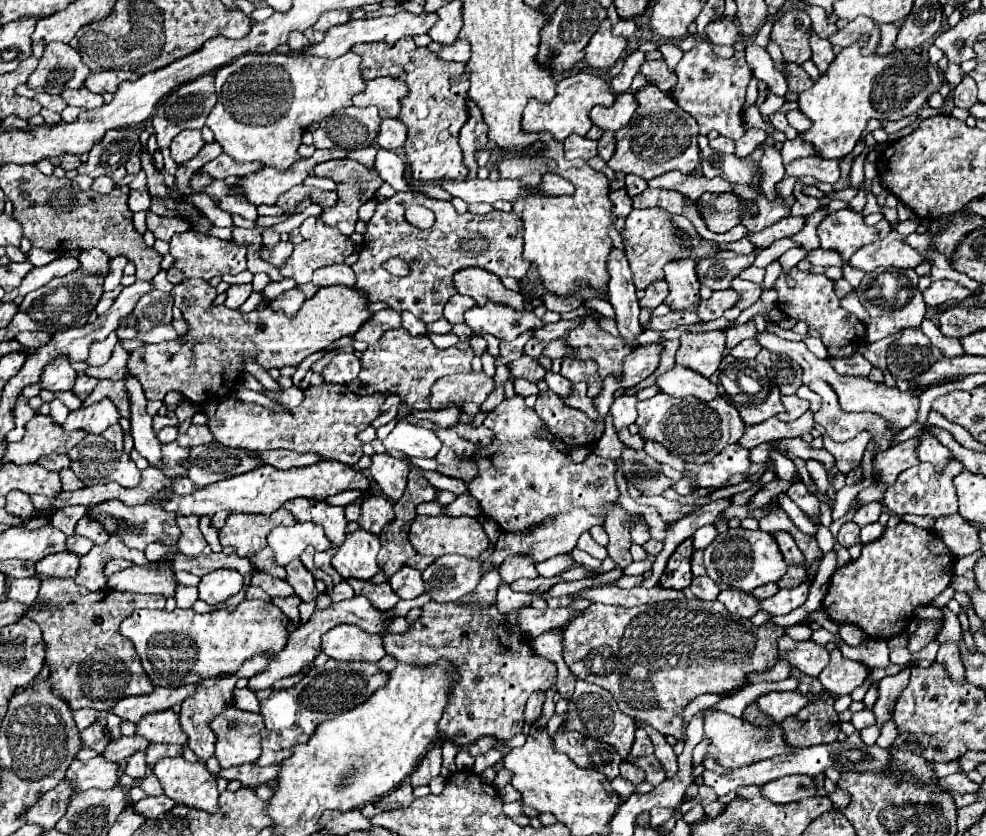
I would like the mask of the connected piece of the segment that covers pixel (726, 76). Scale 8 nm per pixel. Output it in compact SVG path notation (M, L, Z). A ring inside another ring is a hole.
M702 40L684 54L680 64L676 66L676 76L678 84L672 90L672 98L684 112L688 112L698 122L700 134L716 130L732 140L744 136L744 96L752 78L752 70L744 58L718 58L708 46L708 42Z

